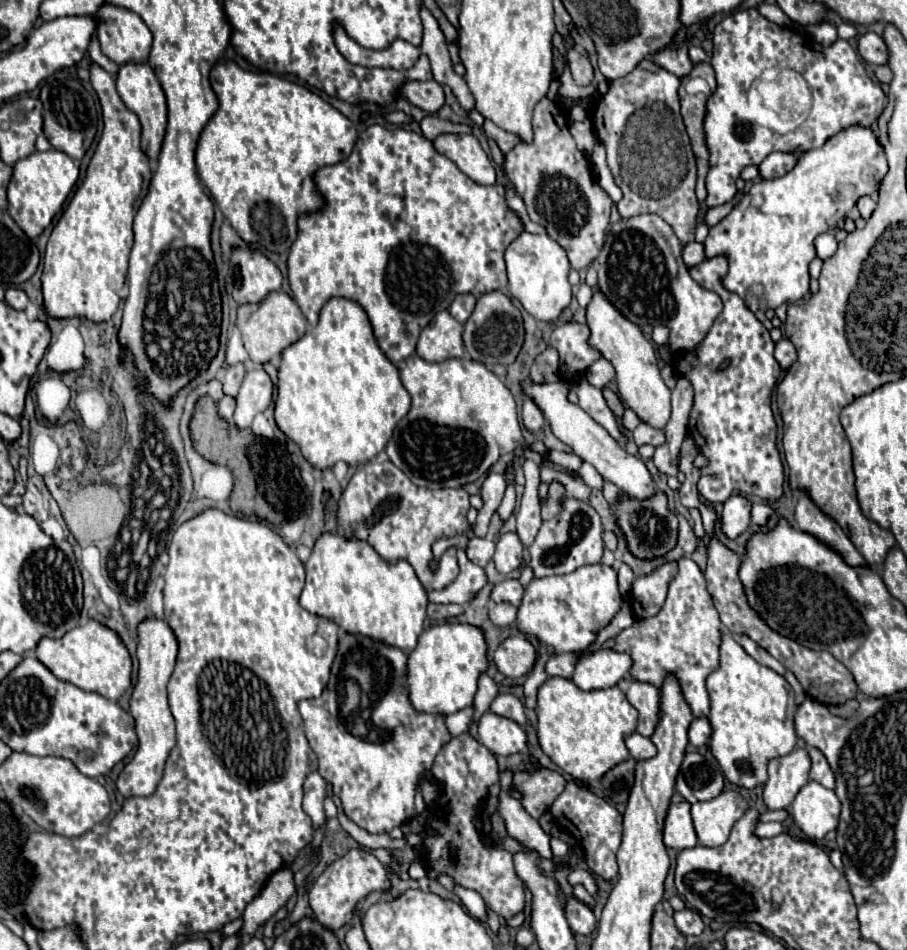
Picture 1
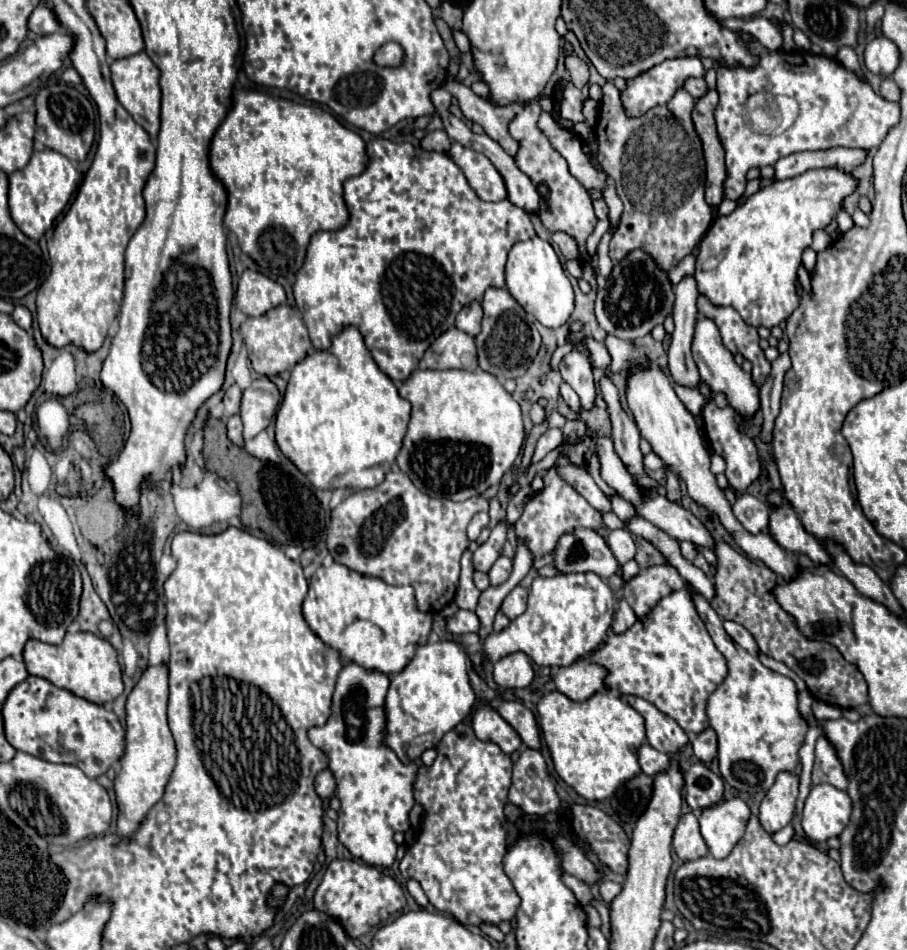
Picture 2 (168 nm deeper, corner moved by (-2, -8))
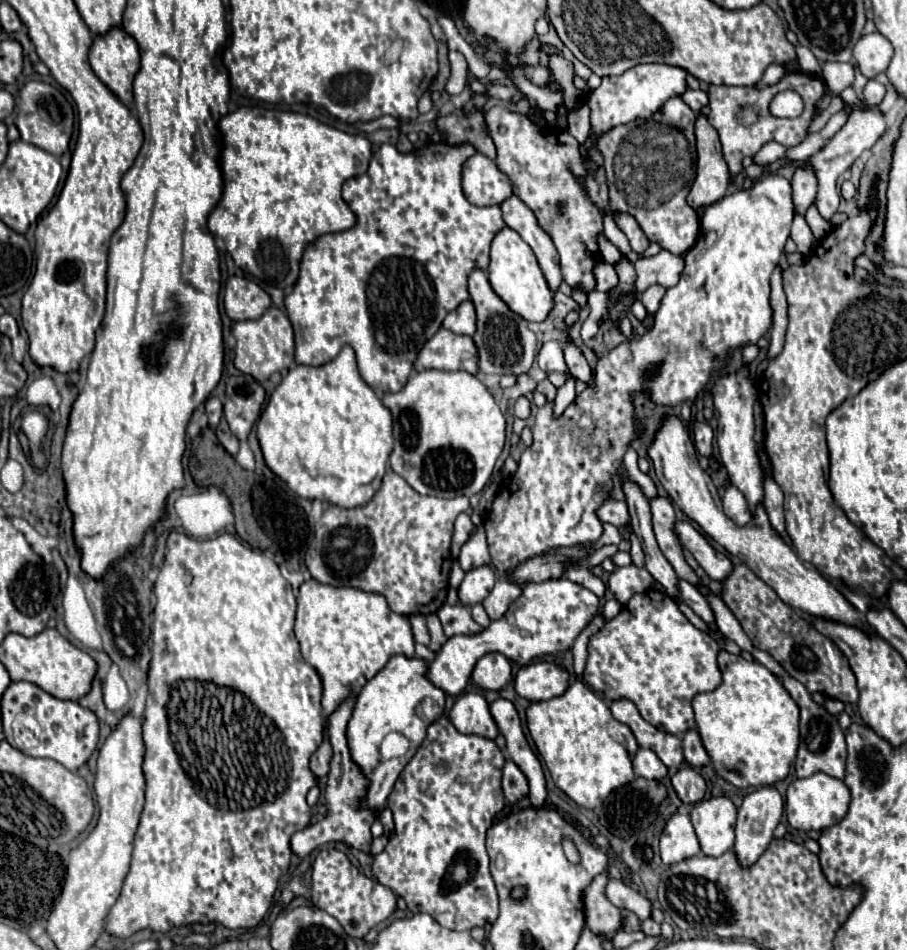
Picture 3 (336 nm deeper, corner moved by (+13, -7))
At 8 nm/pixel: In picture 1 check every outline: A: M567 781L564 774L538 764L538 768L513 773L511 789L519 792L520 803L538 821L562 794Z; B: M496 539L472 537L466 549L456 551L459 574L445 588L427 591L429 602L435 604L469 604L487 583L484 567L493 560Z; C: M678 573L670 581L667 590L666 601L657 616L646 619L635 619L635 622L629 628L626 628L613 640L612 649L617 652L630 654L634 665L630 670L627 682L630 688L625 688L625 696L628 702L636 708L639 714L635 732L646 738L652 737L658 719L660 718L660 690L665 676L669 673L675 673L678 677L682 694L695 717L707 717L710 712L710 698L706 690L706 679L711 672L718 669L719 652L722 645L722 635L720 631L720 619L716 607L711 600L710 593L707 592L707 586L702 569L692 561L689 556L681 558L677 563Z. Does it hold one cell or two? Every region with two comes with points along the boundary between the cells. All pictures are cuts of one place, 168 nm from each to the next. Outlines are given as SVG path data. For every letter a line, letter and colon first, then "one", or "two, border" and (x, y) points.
A: one
B: two, border (465, 549), (465, 555), (482, 568)
C: two, border (628, 678), (647, 681), (658, 689)

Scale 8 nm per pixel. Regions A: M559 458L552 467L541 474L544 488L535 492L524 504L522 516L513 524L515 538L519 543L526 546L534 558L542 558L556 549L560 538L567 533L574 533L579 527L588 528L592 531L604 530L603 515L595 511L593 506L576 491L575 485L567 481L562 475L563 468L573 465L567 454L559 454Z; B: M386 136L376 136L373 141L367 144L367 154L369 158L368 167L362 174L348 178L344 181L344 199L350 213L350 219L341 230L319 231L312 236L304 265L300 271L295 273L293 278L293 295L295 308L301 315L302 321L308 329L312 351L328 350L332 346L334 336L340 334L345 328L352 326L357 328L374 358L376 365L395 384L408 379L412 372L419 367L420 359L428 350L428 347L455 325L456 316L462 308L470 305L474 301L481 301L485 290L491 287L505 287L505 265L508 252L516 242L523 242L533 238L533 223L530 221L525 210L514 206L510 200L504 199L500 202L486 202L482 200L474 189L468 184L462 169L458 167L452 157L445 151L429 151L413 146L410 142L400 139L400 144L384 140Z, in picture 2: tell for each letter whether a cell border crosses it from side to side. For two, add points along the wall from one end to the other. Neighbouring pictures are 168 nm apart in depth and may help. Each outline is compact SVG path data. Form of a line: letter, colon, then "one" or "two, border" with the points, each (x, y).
A: one
B: one

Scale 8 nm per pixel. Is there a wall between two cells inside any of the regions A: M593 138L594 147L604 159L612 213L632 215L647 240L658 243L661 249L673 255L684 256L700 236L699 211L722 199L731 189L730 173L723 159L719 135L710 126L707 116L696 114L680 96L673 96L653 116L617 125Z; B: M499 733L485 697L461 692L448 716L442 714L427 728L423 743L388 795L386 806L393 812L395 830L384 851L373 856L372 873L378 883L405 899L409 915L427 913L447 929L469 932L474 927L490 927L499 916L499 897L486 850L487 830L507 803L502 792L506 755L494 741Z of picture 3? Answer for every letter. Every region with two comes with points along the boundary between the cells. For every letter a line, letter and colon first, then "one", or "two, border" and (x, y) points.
A: two, border (698, 114), (693, 124), (696, 154), (695, 176), (686, 197), (687, 203), (698, 211)
B: two, border (448, 716), (449, 721), (461, 732), (465, 734), (479, 734), (493, 740)

